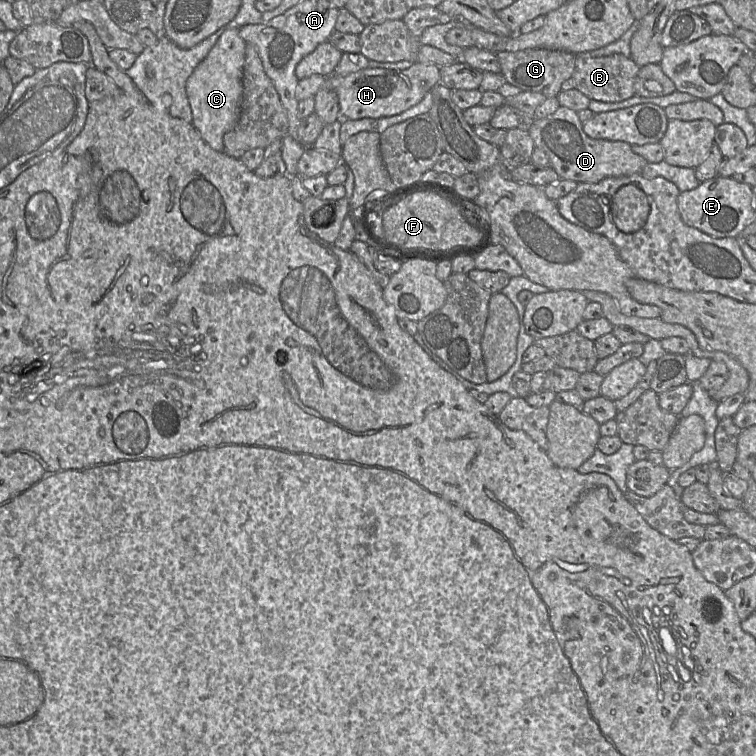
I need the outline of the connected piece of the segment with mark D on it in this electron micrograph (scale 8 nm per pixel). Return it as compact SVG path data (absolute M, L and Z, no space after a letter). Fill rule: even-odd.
M560 106L546 118L535 119L528 133L535 147L545 152L551 167L562 180L597 183L607 177L640 174L648 163L642 156L634 153L627 142L590 138L583 130L583 123L577 112L564 106Z

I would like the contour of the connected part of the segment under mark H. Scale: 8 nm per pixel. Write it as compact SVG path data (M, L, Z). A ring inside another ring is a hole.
M415 61L404 70L367 67L346 76L315 74L299 80L296 87L296 99L301 101L314 98L320 90L331 90L337 94L342 119L377 119L398 115L408 110L418 104L428 92L440 83L440 67Z

